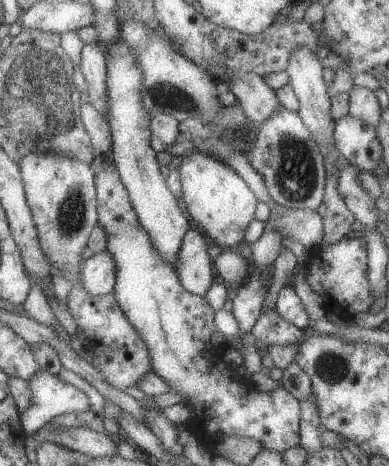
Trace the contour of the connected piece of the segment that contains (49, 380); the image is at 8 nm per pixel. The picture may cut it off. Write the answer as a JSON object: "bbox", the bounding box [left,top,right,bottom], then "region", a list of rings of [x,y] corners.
{"bbox":[21,369,95,434],"region":[[[41,369],[28,383],[32,389],[32,405],[21,413],[26,433],[34,434],[60,415],[95,409],[84,390],[64,381],[59,374]]]}

